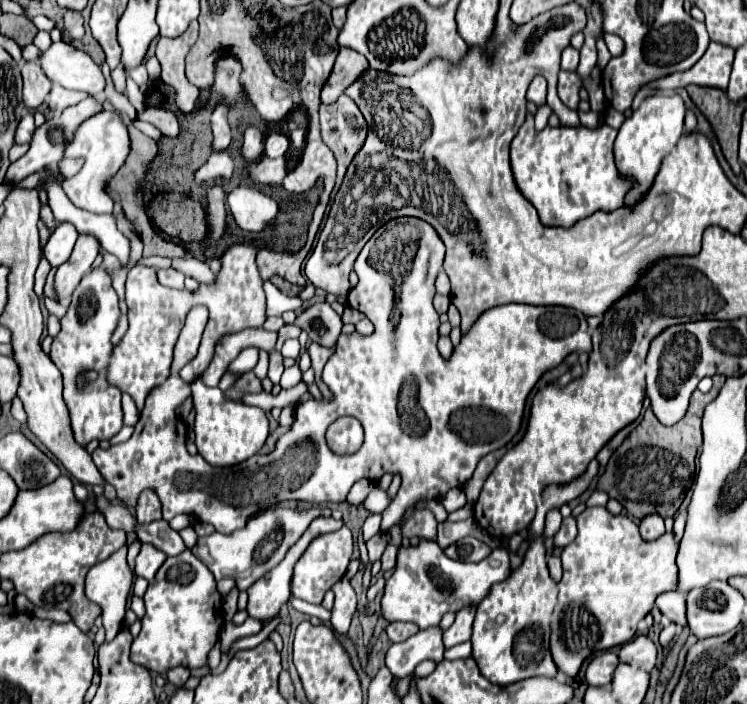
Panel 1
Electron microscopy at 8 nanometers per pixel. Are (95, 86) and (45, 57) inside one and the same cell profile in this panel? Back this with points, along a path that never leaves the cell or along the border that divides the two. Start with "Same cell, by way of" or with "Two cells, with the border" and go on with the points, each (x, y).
Same cell, by way of (70, 67)

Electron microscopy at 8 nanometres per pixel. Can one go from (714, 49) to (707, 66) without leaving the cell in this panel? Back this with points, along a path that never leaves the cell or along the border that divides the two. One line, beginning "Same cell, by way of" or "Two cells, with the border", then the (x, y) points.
Same cell, by way of (708, 57)

